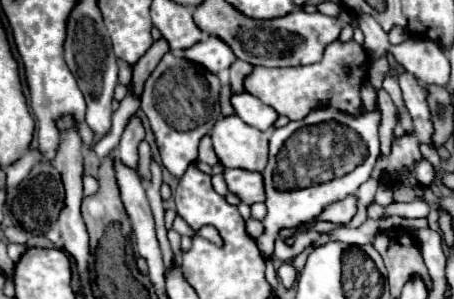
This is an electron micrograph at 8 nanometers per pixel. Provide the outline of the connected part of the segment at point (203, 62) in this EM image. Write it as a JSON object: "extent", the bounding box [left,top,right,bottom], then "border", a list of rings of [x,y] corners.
{"extent":[183,37,237,75],"border":[[[205,37],[205,41],[201,41],[199,45],[185,49],[183,59],[217,75],[219,71],[229,69],[237,57],[231,53],[231,49],[227,49],[227,45],[223,45],[223,41],[215,41],[215,37]]]}

